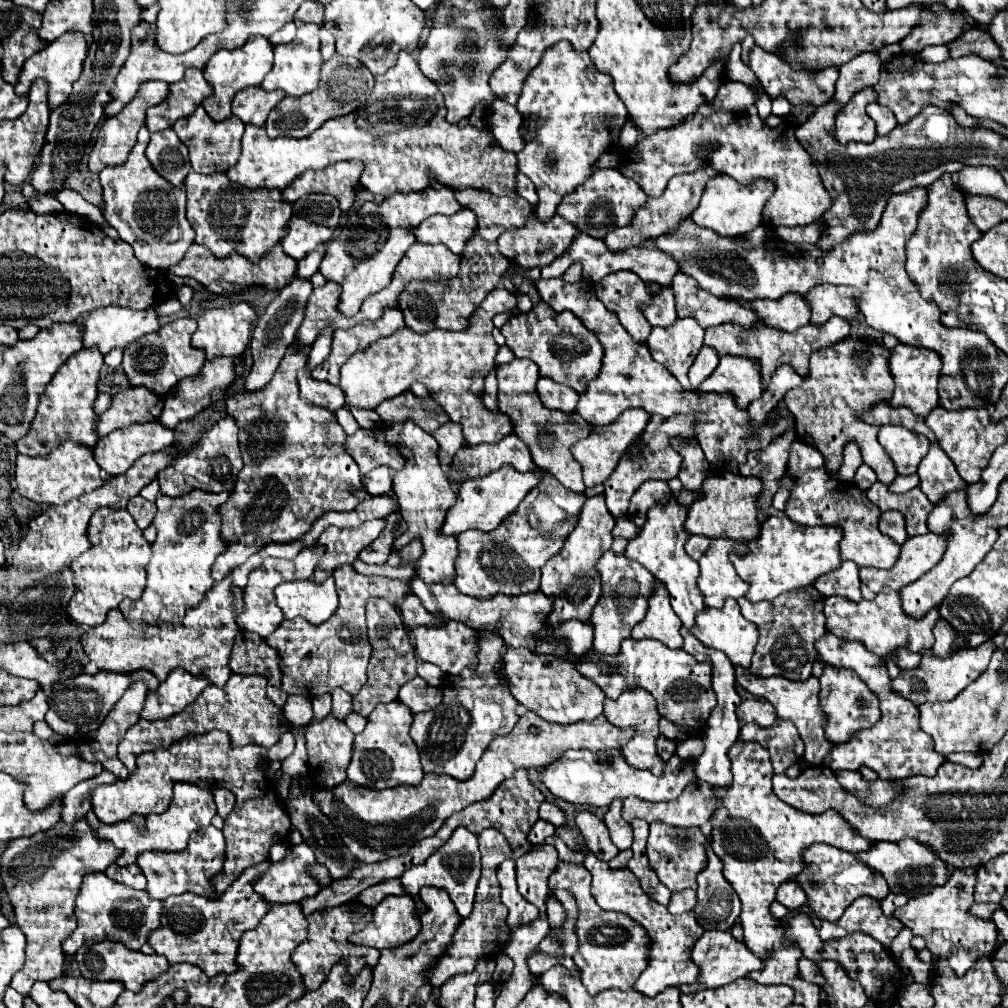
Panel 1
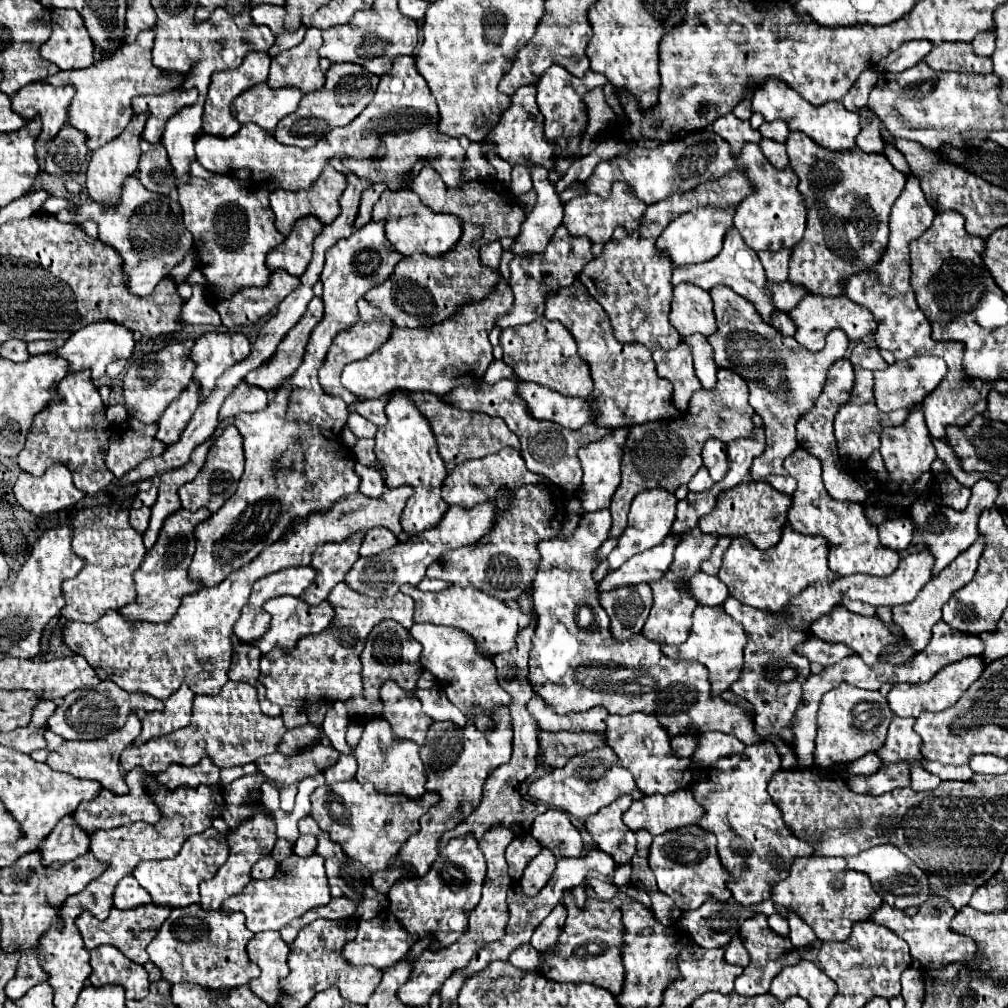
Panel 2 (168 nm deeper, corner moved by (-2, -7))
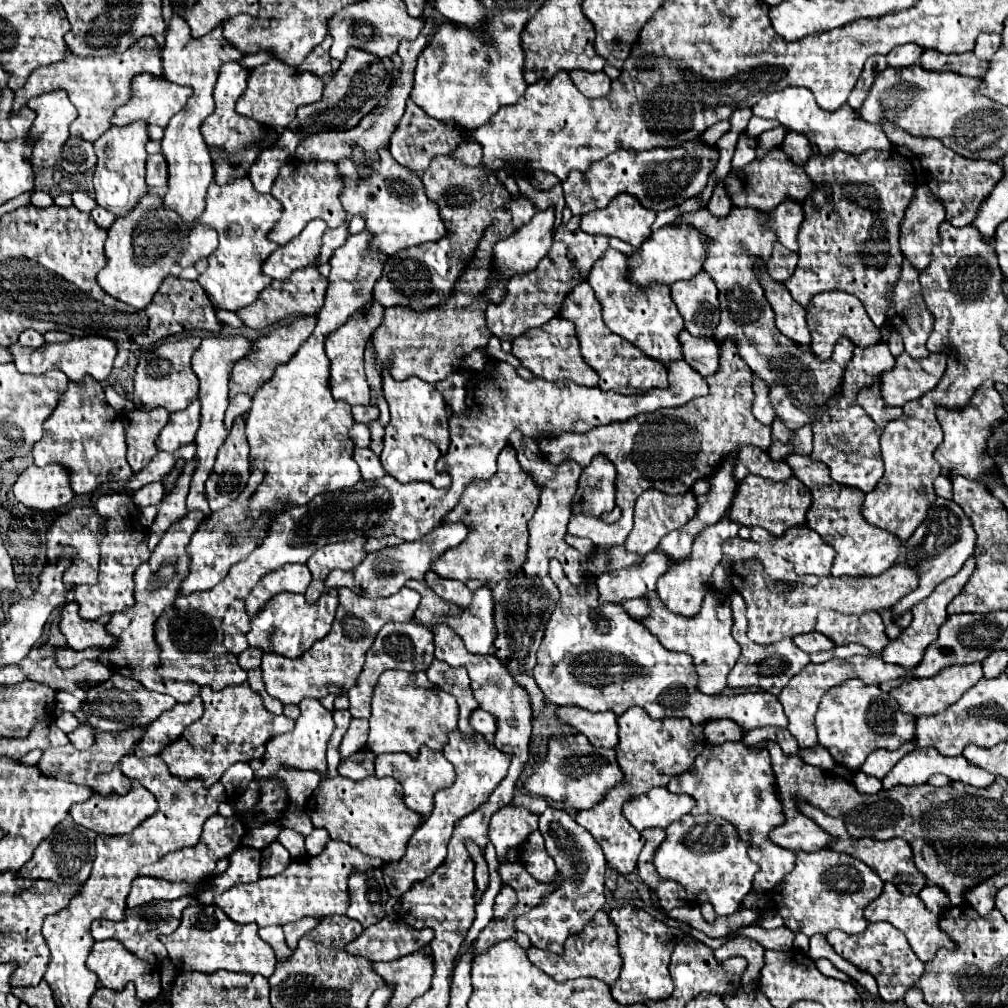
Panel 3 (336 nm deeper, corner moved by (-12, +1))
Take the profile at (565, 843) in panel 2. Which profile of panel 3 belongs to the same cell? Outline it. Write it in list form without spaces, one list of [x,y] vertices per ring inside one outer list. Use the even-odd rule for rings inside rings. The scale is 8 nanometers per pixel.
[[[547,807],[545,813],[539,817],[539,831],[545,839],[545,847],[549,855],[553,855],[555,859],[555,865],[563,881],[537,907],[521,915],[515,927],[517,931],[523,931],[525,935],[529,935],[533,947],[561,953],[567,935],[581,931],[581,927],[585,927],[585,923],[593,919],[593,915],[605,905],[603,877],[607,871],[607,861],[603,857],[599,843],[593,839],[593,835],[563,809]]]

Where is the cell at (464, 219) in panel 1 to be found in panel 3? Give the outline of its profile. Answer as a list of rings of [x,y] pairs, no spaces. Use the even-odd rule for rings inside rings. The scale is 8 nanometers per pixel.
[[[361,151],[353,155],[353,159],[339,161],[339,171],[345,179],[345,191],[341,193],[341,203],[349,215],[363,215],[369,231],[375,235],[375,247],[381,247],[387,255],[395,255],[401,249],[417,247],[427,241],[439,241],[449,237],[447,225],[439,215],[439,205],[425,195],[425,187],[421,177],[399,165],[389,151],[381,151],[381,159],[377,161],[377,175],[373,179],[363,179],[359,173]]]

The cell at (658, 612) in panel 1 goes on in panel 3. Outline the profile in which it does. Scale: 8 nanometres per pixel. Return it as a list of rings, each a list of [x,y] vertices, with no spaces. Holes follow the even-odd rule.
[[[723,517],[719,523],[709,525],[709,527],[705,527],[701,533],[695,535],[695,539],[693,539],[693,551],[691,551],[689,557],[681,559],[681,563],[675,561],[673,565],[669,565],[667,573],[659,577],[657,589],[655,589],[655,593],[659,595],[659,599],[663,601],[663,605],[665,605],[669,611],[679,613],[679,615],[685,615],[685,617],[695,617],[695,615],[699,613],[701,601],[703,601],[705,593],[711,591],[711,587],[713,587],[711,575],[713,575],[715,565],[717,565],[717,563],[721,561],[721,557],[723,557],[721,547],[723,547],[723,543],[725,543],[727,539],[735,537],[737,531],[739,531],[739,525],[737,525],[737,523],[731,523],[729,517]]]

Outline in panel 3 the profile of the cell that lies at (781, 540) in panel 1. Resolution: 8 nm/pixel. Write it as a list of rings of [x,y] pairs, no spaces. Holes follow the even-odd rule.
[[[807,525],[793,527],[783,537],[777,539],[769,539],[763,529],[753,527],[751,539],[757,543],[767,543],[773,549],[773,553],[779,553],[793,565],[797,575],[817,575],[817,577],[831,575],[835,549],[829,547],[817,535],[817,531],[809,529]]]

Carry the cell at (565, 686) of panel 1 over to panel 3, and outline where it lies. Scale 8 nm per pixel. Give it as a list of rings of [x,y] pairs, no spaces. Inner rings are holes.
[[[557,707],[559,721],[573,733],[585,735],[595,747],[617,747],[617,717],[613,711],[593,713],[581,707]]]

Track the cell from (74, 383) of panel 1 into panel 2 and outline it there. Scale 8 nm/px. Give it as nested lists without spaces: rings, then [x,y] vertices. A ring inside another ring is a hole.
[[[67,373],[57,385],[57,395],[51,403],[35,415],[27,443],[19,453],[19,467],[31,475],[43,475],[51,463],[63,463],[73,471],[73,483],[87,495],[95,495],[107,487],[115,475],[105,467],[107,439],[111,423],[105,417],[105,405],[91,381],[91,373]]]

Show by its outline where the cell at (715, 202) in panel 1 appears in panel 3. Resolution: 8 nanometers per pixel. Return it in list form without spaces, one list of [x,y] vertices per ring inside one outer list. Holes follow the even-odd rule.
[[[671,223],[657,229],[633,255],[629,255],[629,279],[637,285],[647,283],[675,283],[679,279],[691,279],[703,271],[703,261],[711,239],[687,223]]]

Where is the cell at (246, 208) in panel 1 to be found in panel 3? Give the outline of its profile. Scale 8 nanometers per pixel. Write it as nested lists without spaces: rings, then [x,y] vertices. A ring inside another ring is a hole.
[[[237,177],[225,185],[217,185],[213,181],[207,189],[205,201],[207,207],[199,223],[209,225],[219,233],[219,247],[209,255],[209,267],[197,281],[205,287],[205,293],[215,307],[221,309],[221,305],[231,305],[227,309],[237,311],[251,305],[257,293],[273,281],[265,277],[261,269],[265,259],[279,247],[269,239],[269,231],[281,217],[281,203],[277,203],[273,195],[257,193],[249,177]]]

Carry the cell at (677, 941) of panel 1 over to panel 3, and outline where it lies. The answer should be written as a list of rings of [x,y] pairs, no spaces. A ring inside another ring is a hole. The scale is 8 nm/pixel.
[[[623,905],[611,909],[611,921],[619,931],[619,951],[623,957],[623,967],[617,983],[611,985],[611,995],[621,1005],[647,1003],[667,999],[673,993],[673,979],[669,975],[669,959],[675,945],[685,937],[679,927],[671,927],[659,919],[653,919],[645,909],[635,905]]]

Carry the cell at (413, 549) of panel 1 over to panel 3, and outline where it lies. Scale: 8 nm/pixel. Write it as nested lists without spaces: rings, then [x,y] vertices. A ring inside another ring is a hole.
[[[441,523],[431,533],[423,535],[417,541],[405,541],[401,545],[371,551],[357,567],[349,571],[341,571],[341,569],[333,571],[329,575],[329,591],[335,591],[339,587],[349,587],[351,591],[365,595],[369,599],[389,597],[397,593],[405,585],[405,581],[411,579],[425,581],[425,573],[431,569],[433,561],[439,559],[449,547],[457,547],[461,541],[465,541],[467,535],[469,535],[469,527],[463,523]]]

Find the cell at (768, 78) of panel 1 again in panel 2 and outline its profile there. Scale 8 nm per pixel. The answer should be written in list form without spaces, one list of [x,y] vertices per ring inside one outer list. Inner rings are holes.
[[[767,81],[759,87],[751,101],[751,111],[763,115],[765,121],[785,121],[789,131],[801,131],[811,137],[815,143],[829,151],[849,151],[855,147],[855,139],[859,135],[859,115],[847,111],[841,103],[825,103],[823,107],[811,107],[797,91],[791,91],[785,83]]]

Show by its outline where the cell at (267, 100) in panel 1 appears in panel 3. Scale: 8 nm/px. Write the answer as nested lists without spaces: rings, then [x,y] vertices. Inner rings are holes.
[[[273,59],[267,65],[253,69],[253,75],[249,75],[247,89],[237,101],[237,111],[255,119],[261,125],[273,127],[275,131],[283,133],[295,121],[295,111],[301,105],[311,105],[321,99],[323,85],[325,81],[317,79],[317,75],[313,77],[309,73],[293,73],[291,67],[287,67],[279,59]]]

